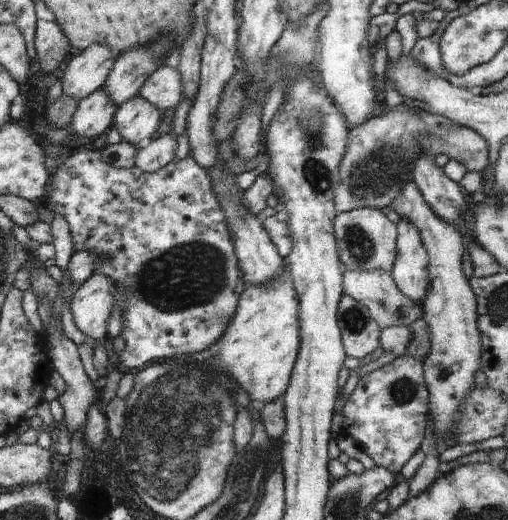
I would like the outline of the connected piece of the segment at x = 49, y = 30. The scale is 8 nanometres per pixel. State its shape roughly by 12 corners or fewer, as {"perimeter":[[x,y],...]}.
{"perimeter":[[55,21],[35,26],[35,66],[54,73],[71,44]]}

